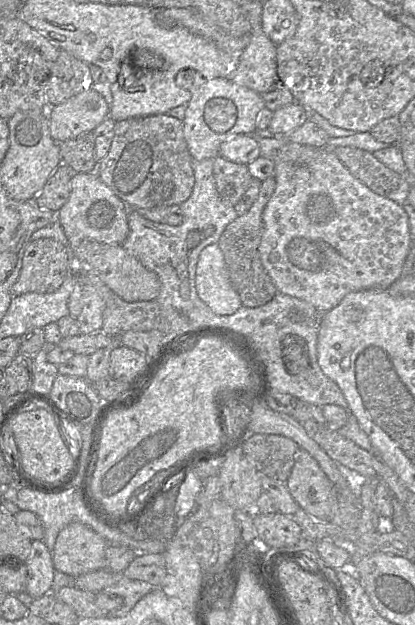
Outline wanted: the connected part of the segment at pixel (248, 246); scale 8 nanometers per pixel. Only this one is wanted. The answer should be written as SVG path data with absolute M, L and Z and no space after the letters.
M273 177L261 182L258 198L250 209L238 215L222 232L218 245L224 255L229 280L240 296L242 305L250 308L262 306L278 293L260 258L259 245L263 234L263 210L272 196L276 183Z

